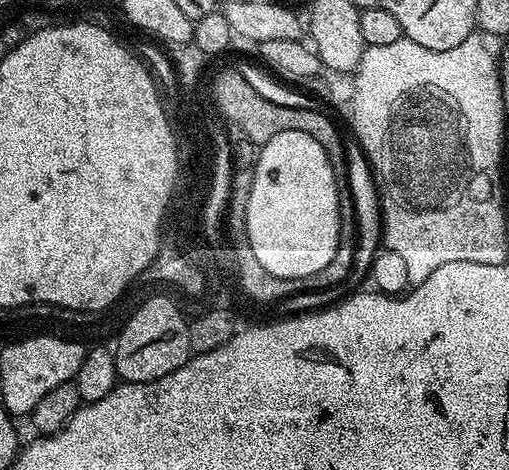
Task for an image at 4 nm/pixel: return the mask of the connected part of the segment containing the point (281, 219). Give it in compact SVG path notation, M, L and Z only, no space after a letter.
M282 130L261 148L250 186L245 226L258 262L283 280L301 280L330 266L340 241L340 207L326 150L302 134Z

